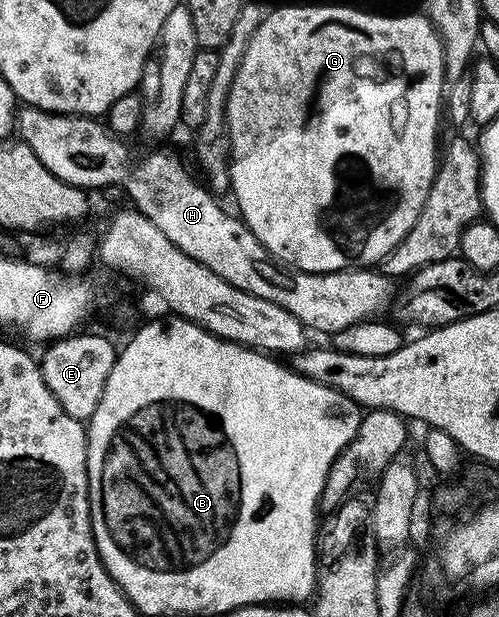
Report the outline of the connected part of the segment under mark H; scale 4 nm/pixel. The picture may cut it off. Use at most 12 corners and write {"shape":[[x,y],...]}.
{"shape":[[23,106],[17,136],[61,182],[125,185],[177,250],[334,334],[392,307],[379,270],[301,272],[177,157],[131,168],[98,119]]}

